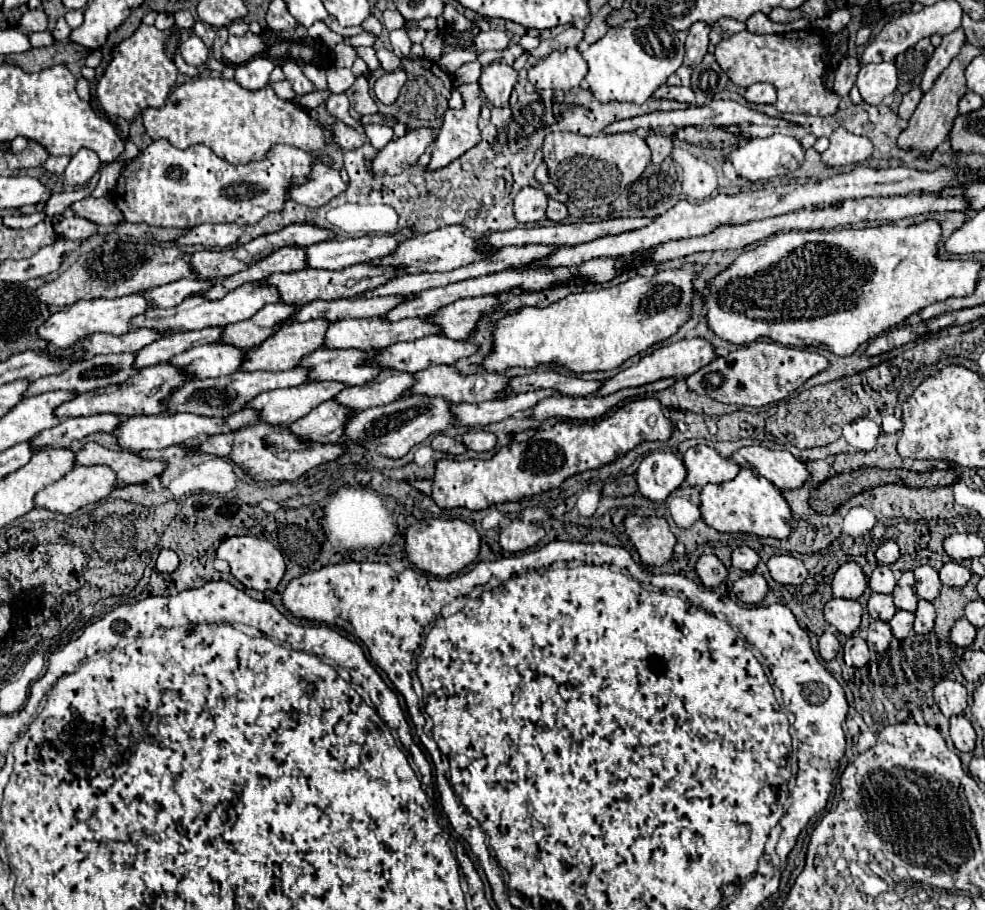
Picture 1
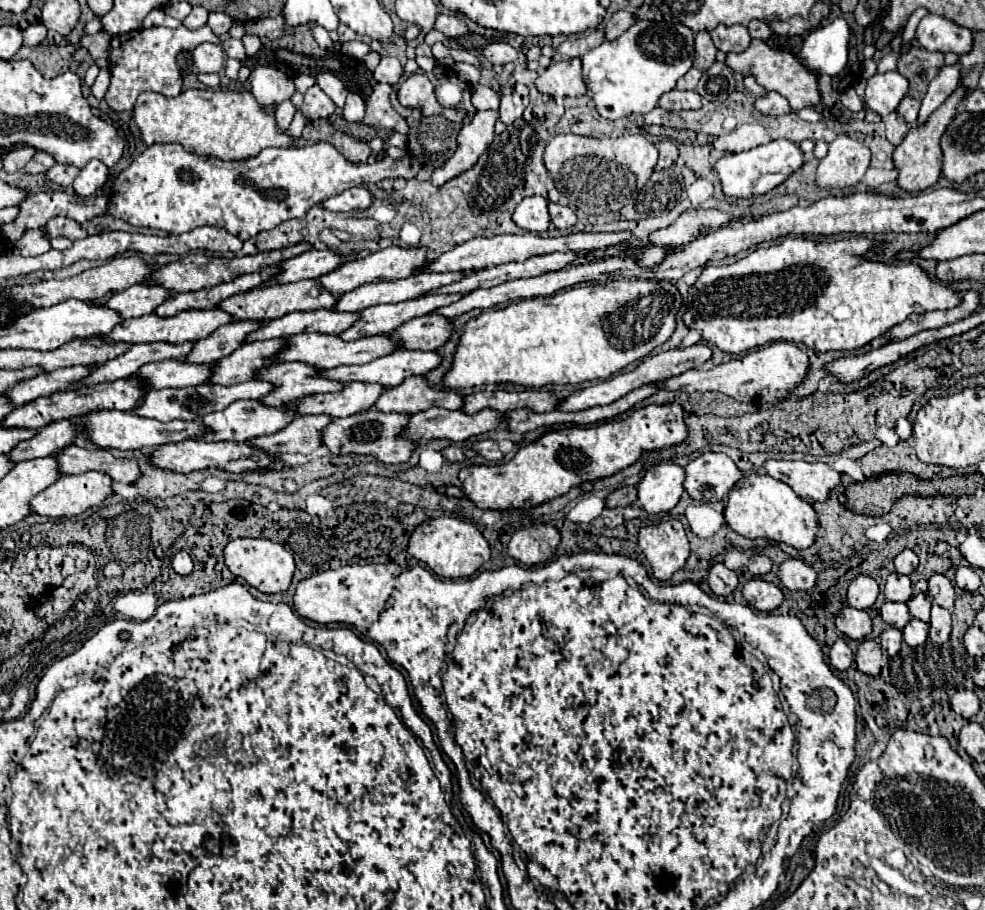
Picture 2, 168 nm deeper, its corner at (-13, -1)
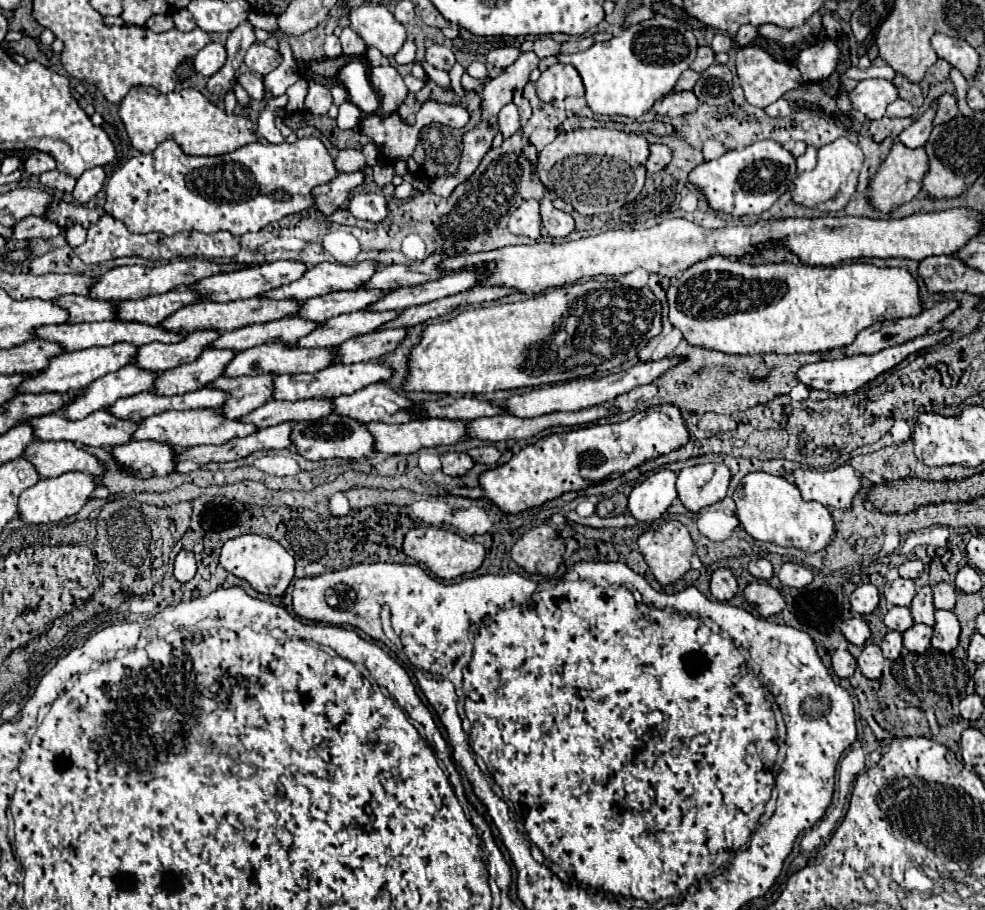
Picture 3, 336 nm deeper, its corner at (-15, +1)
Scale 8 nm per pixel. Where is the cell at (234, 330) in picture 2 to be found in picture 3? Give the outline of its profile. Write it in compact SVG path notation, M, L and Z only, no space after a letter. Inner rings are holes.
M210 329L188 333L180 343L148 343L136 351L132 363L144 371L166 371L194 361L216 337L218 331Z

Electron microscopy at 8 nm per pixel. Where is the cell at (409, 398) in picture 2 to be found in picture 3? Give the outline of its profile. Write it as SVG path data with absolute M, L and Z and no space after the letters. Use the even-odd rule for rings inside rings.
M384 383L368 385L352 395L340 395L332 399L334 413L344 415L362 423L408 423L412 415L406 413L414 403L404 397L400 391L388 389Z

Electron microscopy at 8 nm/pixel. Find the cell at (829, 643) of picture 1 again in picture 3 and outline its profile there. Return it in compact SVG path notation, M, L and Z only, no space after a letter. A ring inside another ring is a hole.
M834 651L832 653L832 669L838 679L850 679L856 669L856 659L848 651Z

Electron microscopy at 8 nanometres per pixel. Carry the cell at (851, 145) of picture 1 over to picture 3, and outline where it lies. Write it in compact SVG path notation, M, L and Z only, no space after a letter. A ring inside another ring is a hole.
M840 137L840 139L820 147L818 149L818 165L812 171L804 171L794 179L792 201L798 205L804 205L804 207L810 207L810 209L826 211L826 213L844 209L856 191L862 161L864 161L862 149L856 143L848 141L846 137Z

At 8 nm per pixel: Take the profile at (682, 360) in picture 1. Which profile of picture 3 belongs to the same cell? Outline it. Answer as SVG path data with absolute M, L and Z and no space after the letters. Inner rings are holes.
M660 359L660 361L652 361L652 363L638 363L634 367L622 369L620 373L608 375L608 377L600 377L600 379L578 379L578 381L566 381L560 385L550 385L544 389L532 389L530 393L522 393L522 395L510 395L502 407L508 415L516 415L516 417L540 417L540 415L548 415L548 413L556 413L556 411L580 411L580 409L588 409L588 407L596 407L600 403L608 403L614 397L628 393L640 385L652 383L656 377L660 377L664 371L668 371L670 367L674 367L680 359Z

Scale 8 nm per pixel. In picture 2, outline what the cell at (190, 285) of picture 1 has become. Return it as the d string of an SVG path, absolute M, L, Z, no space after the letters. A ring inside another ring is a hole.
M138 283L138 285L128 287L122 293L114 293L112 297L108 297L106 305L110 309L120 311L124 319L144 317L144 315L154 313L154 309L162 305L162 301L168 301L172 295L174 293L170 293L170 289L162 289L162 285Z

